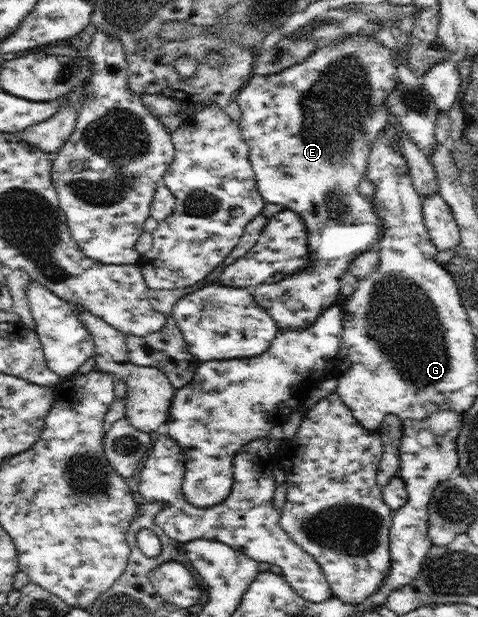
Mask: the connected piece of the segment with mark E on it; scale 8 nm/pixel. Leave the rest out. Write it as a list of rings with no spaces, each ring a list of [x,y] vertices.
[[[371,21],[369,26],[366,26],[366,29],[362,29],[357,33],[344,35],[342,41],[336,41],[336,43],[332,43],[327,47],[317,48],[305,61],[291,65],[290,68],[284,69],[282,72],[269,76],[254,74],[248,81],[248,84],[236,94],[236,102],[242,111],[241,119],[237,122],[240,124],[242,138],[249,146],[249,159],[256,178],[259,194],[263,196],[263,200],[266,203],[275,203],[276,205],[281,205],[283,208],[297,213],[303,219],[308,231],[311,266],[307,266],[300,272],[289,274],[275,283],[259,284],[255,293],[252,294],[259,308],[263,308],[280,328],[303,328],[307,331],[310,325],[313,325],[313,323],[319,319],[319,315],[321,315],[323,311],[327,311],[327,309],[331,308],[331,305],[335,305],[335,303],[341,299],[340,279],[342,273],[348,269],[351,261],[361,255],[361,253],[376,249],[379,241],[381,241],[381,235],[383,235],[382,222],[379,220],[379,216],[375,214],[373,196],[365,197],[357,192],[359,183],[367,175],[366,169],[372,143],[392,120],[391,113],[386,106],[386,99],[391,95],[392,91],[396,89],[399,83],[399,79],[397,78],[397,63],[393,63],[393,57],[391,56],[392,50],[373,36],[373,34],[377,33],[381,28],[381,22]]]

